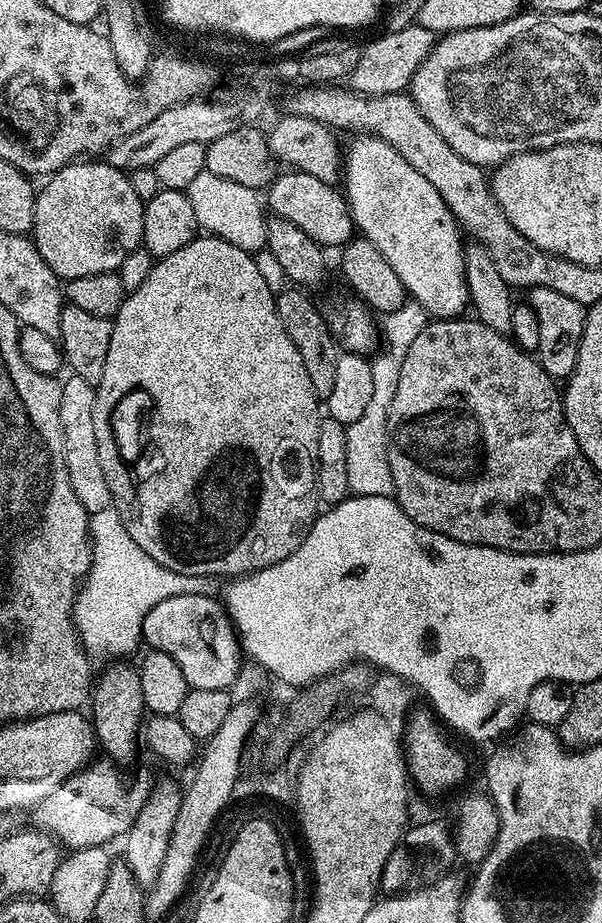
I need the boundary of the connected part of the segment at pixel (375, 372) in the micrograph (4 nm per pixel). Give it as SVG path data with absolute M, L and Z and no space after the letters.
M406 300L398 310L387 313L381 321L381 350L370 362L371 374L373 375L373 397L370 398L369 405L366 406L366 411L362 417L346 426L346 464L353 495L370 497L393 497L395 495L388 454L390 404L393 402L394 392L398 386L398 377L401 374L401 364L405 361L406 351L409 350L418 334L425 329L429 319L425 308L420 303Z

